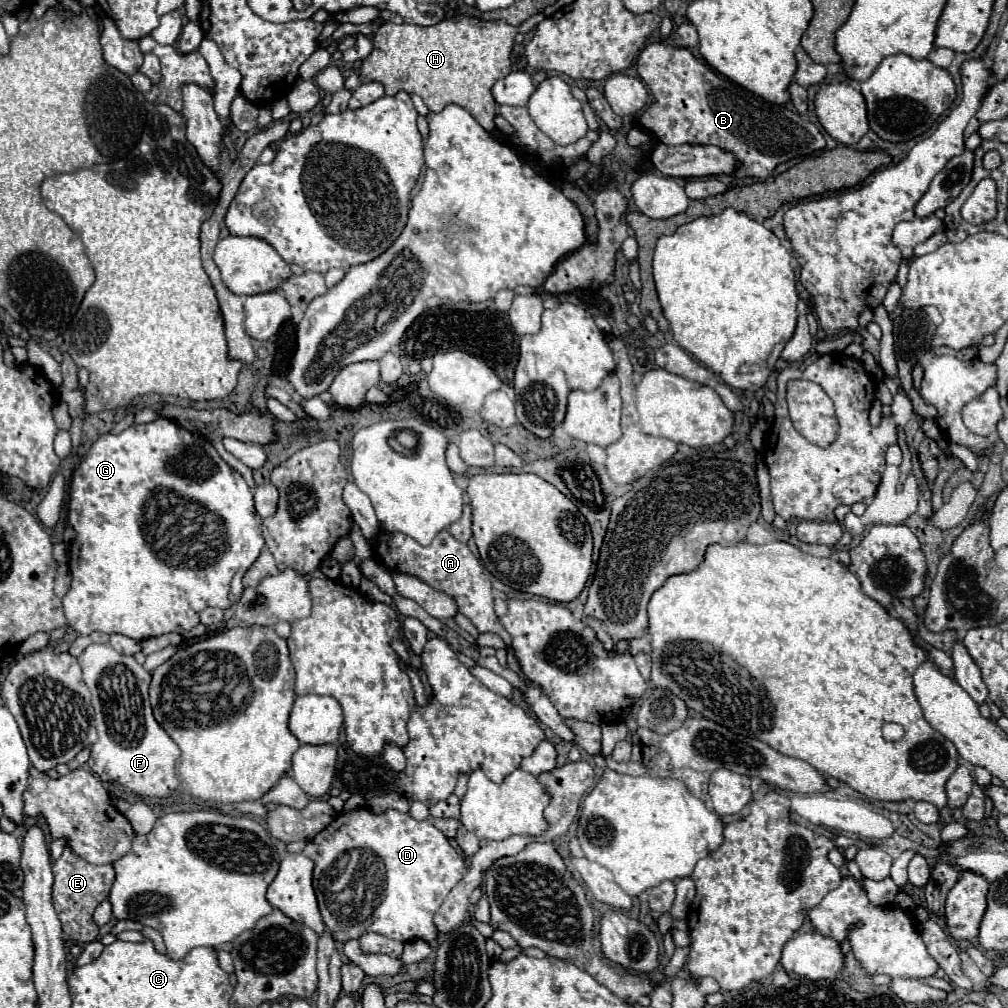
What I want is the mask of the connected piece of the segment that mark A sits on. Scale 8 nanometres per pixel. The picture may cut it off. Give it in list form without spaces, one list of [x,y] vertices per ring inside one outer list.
[[[380,531],[374,539],[372,547],[372,559],[376,559],[380,565],[384,565],[392,573],[406,573],[412,577],[418,577],[422,583],[430,585],[432,589],[452,597],[458,605],[458,613],[468,617],[480,633],[496,633],[504,639],[506,651],[508,651],[508,667],[526,683],[526,685],[536,685],[530,681],[524,673],[522,667],[514,655],[512,649],[512,637],[510,633],[500,625],[496,613],[494,613],[494,597],[492,591],[496,588],[492,586],[491,578],[494,576],[483,566],[480,565],[480,559],[474,556],[474,553],[468,549],[466,543],[456,541],[448,531],[440,531],[438,537],[428,545],[422,547],[418,545],[412,537],[406,537],[402,533],[388,533]]]

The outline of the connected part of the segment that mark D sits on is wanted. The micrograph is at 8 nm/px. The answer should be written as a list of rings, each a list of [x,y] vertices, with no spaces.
[[[360,807],[360,809],[354,809],[354,811],[348,811],[348,813],[340,813],[336,815],[336,819],[322,831],[318,833],[318,837],[314,837],[312,841],[308,841],[306,849],[304,849],[304,855],[310,857],[314,863],[318,861],[318,865],[314,867],[314,891],[316,891],[316,897],[318,897],[318,907],[320,907],[320,913],[322,913],[322,919],[324,919],[324,925],[328,927],[328,931],[332,933],[332,937],[340,943],[348,941],[348,939],[360,939],[364,933],[380,933],[380,935],[386,935],[394,941],[412,941],[412,939],[422,939],[422,941],[434,941],[438,937],[438,931],[432,923],[432,917],[434,913],[438,911],[438,907],[442,905],[442,901],[446,899],[446,895],[452,891],[452,887],[466,875],[466,863],[462,861],[462,857],[454,851],[454,847],[448,843],[448,839],[430,823],[430,819],[424,819],[424,821],[416,821],[412,819],[408,813],[400,813],[396,809],[386,809],[384,813],[372,813],[370,809],[366,807]]]

